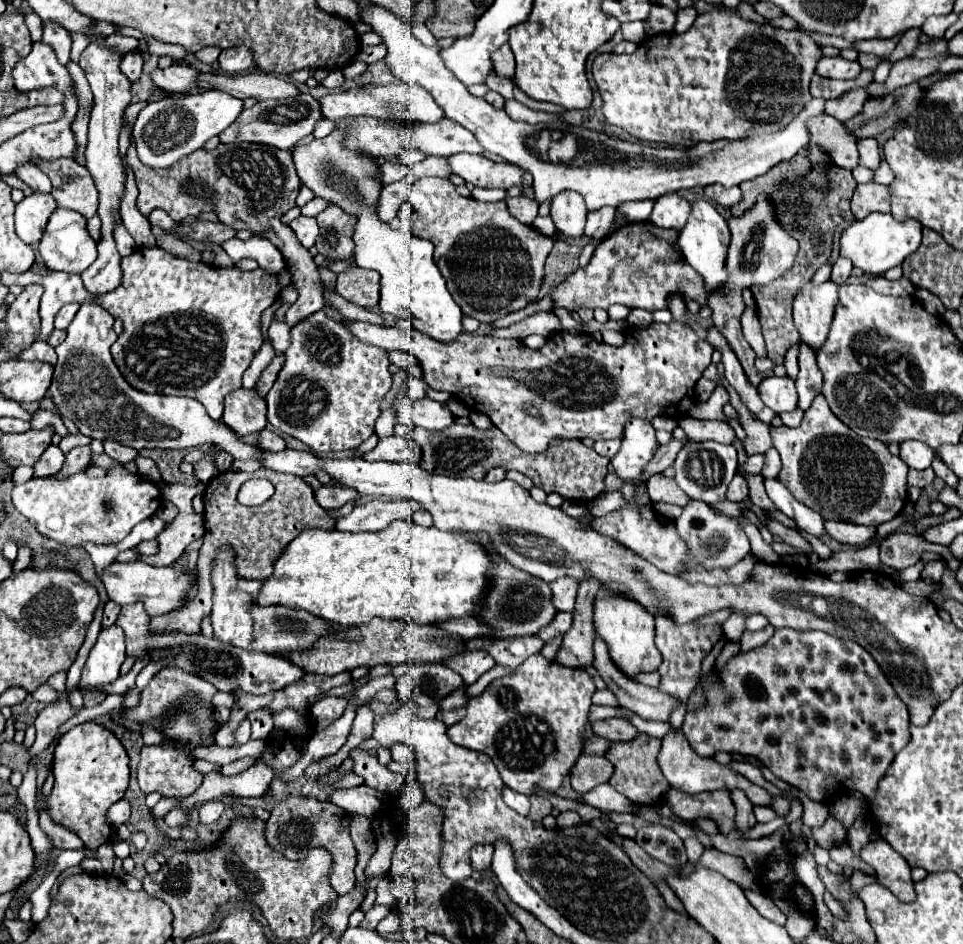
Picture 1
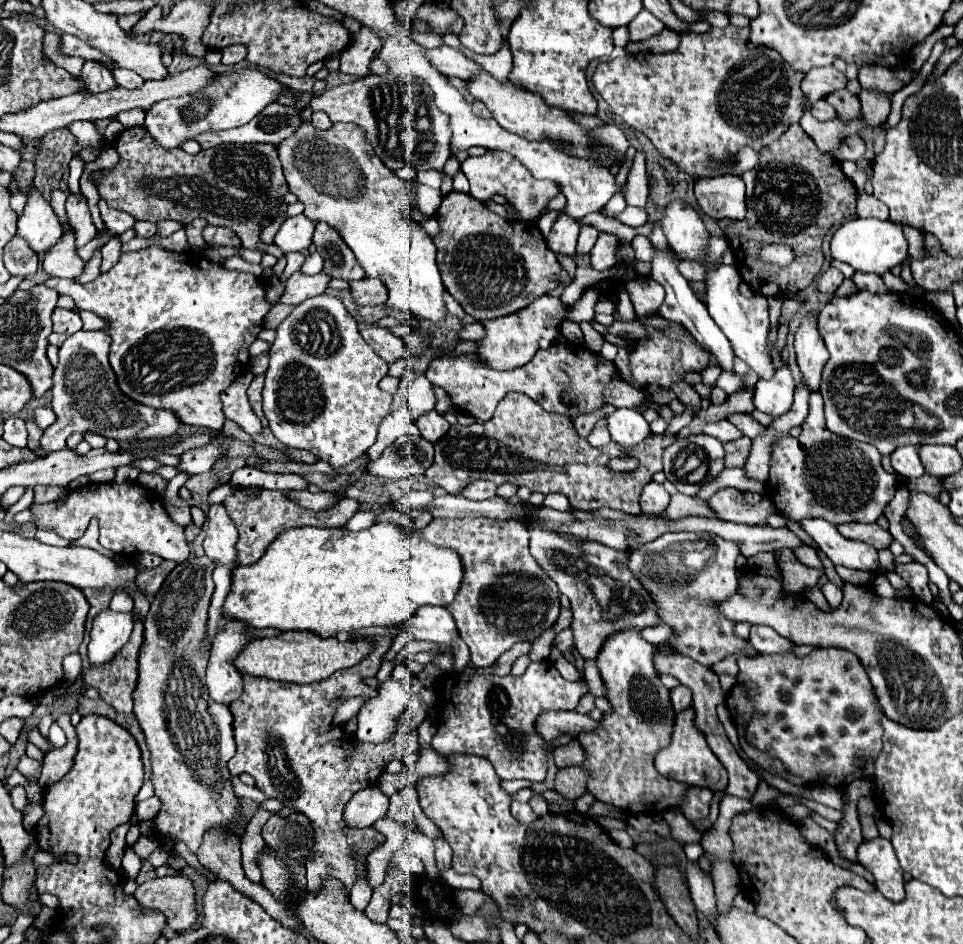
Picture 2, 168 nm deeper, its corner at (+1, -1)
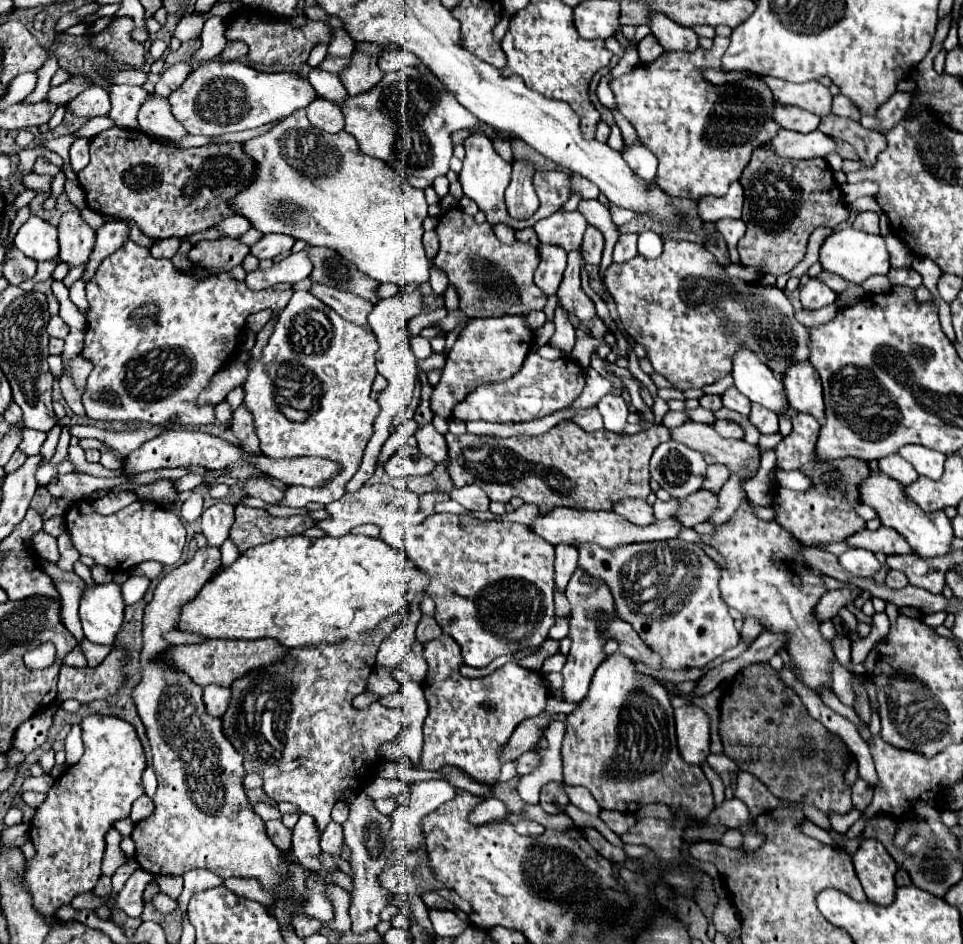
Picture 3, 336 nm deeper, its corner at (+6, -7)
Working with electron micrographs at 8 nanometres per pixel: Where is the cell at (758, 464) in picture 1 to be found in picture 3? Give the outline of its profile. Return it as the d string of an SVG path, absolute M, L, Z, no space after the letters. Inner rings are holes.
M656 500L654 502L654 516L656 520L662 520L662 518L670 518L678 512L678 506L682 506L682 500L668 500L668 502L662 502L662 500Z

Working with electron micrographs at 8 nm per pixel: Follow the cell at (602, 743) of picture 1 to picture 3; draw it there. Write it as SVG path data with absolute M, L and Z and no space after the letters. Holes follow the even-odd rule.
M530 750L528 754L522 754L518 758L518 774L530 774L540 766L540 754L536 750Z

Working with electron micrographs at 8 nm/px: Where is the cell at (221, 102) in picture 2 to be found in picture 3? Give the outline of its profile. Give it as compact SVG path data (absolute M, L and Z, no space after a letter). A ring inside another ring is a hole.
M210 60L194 68L184 84L170 94L170 106L174 118L188 128L190 134L220 136L226 132L240 132L258 128L272 120L282 120L294 110L306 108L316 98L316 90L308 80L290 74L266 74L242 62L218 62Z

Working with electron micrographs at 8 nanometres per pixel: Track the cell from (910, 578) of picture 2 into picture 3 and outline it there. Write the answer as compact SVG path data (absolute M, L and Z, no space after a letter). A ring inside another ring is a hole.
M890 570L888 576L886 576L886 584L888 584L890 588L894 588L894 590L906 588L906 586L908 586L908 578L906 578L906 574L902 574L902 572L898 572L898 570Z

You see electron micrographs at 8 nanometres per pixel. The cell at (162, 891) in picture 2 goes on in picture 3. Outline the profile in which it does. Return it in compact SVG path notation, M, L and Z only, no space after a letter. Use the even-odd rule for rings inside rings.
M158 892L158 894L152 898L152 906L154 906L158 912L162 912L162 914L168 914L168 912L174 912L174 910L176 910L178 902L176 902L176 900L172 900L168 894L164 894L164 892Z

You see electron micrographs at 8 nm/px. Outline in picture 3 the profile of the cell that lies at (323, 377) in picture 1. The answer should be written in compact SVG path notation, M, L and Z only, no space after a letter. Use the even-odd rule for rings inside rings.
M294 292L288 306L278 316L274 334L264 348L262 360L248 364L248 378L244 382L244 404L254 414L260 450L270 458L292 456L320 456L330 458L342 466L336 484L344 486L358 470L370 434L374 432L374 418L378 416L378 402L370 400L370 386L376 376L374 352L378 342L372 332L346 322L324 302L318 302L308 292Z

